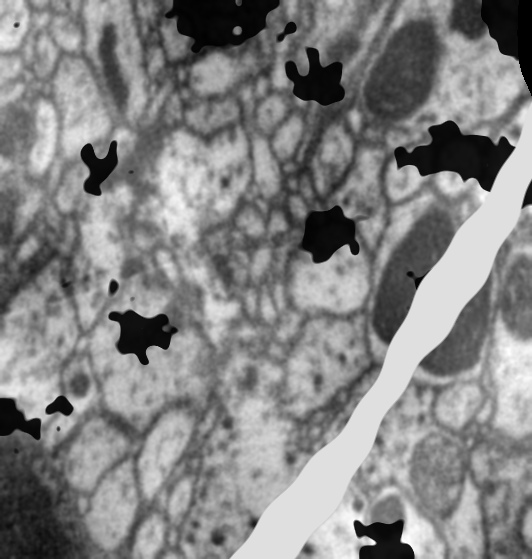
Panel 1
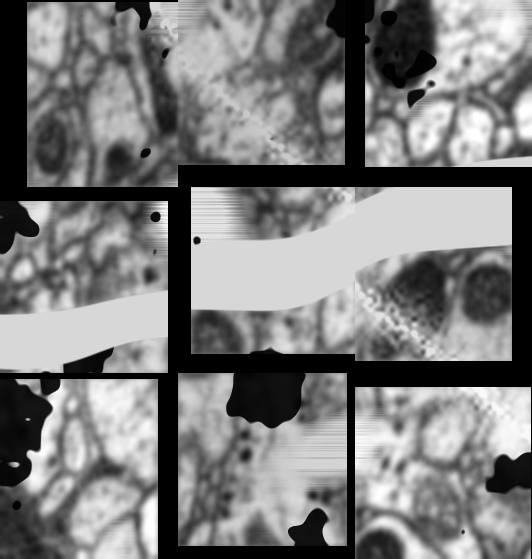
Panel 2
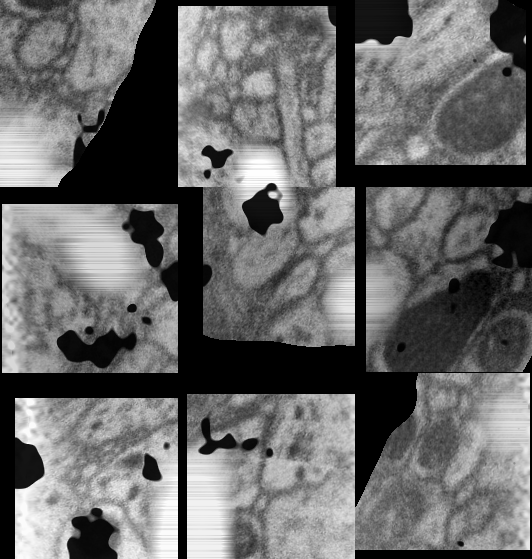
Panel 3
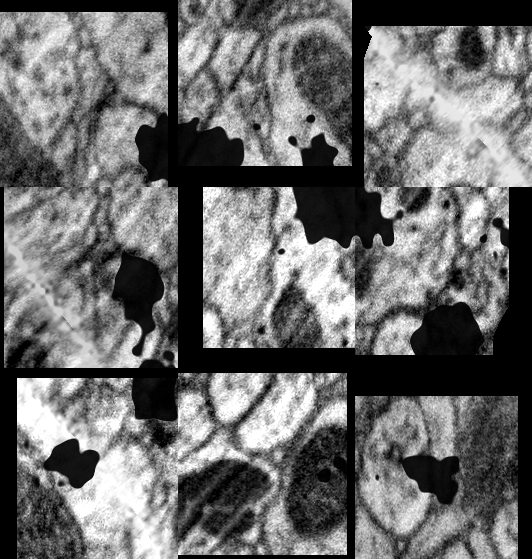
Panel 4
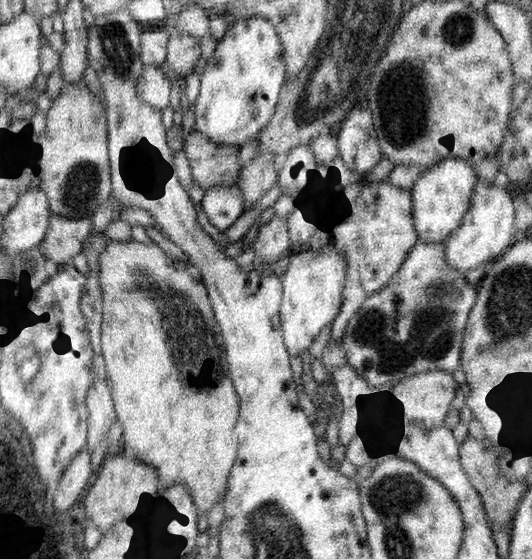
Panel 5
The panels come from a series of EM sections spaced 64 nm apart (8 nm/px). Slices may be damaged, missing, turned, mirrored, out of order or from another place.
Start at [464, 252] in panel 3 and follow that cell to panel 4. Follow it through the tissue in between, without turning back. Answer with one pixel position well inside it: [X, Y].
[242, 378]

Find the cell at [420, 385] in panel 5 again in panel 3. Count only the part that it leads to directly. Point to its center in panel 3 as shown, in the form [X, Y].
[44, 42]

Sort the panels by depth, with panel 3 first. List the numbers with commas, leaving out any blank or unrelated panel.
3, 1, 2, 5, 4

